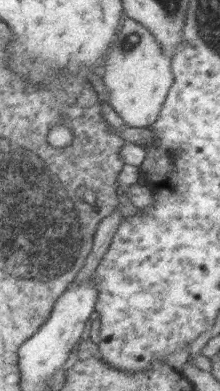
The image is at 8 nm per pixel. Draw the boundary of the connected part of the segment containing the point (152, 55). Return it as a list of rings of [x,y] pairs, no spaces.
[[[127,18],[110,46],[101,75],[109,93],[113,116],[121,117],[129,127],[149,128],[157,120],[169,89],[174,84],[171,64],[171,56],[161,50],[149,30]]]

